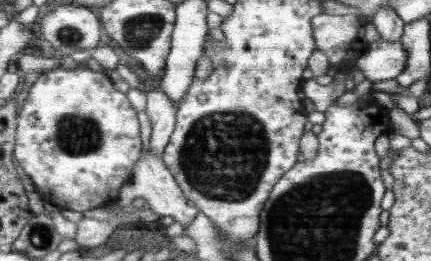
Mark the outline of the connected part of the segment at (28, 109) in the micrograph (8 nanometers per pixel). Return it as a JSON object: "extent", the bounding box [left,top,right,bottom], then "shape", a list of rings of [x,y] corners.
{"extent":[16,68,140,211],"shape":[[[56,68],[40,74],[29,88],[20,111],[19,129],[16,130],[16,159],[34,182],[45,202],[58,209],[88,211],[119,203],[118,191],[132,179],[132,168],[140,159],[140,127],[136,111],[130,107],[124,93],[120,93],[111,76],[92,68]]]}

